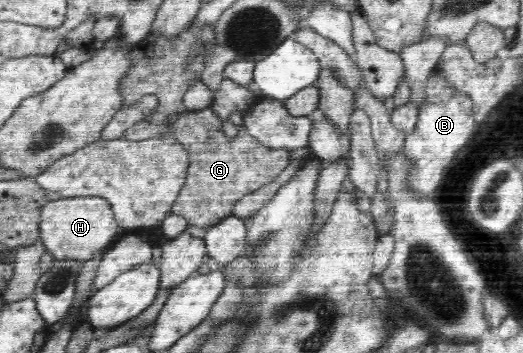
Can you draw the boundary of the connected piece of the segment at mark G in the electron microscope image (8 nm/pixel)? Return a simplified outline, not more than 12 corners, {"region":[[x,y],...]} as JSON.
{"region":[[211,106],[166,124],[139,121],[129,141],[172,136],[189,154],[170,214],[206,230],[273,182],[291,149],[243,126],[221,132]]}

